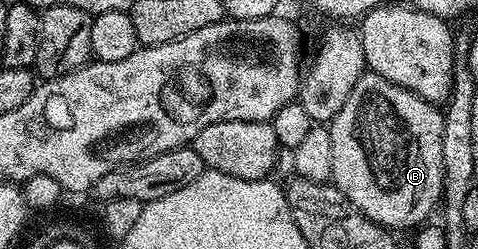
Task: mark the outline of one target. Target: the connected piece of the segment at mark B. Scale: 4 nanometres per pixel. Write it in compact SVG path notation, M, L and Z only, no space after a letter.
M369 72L362 74L360 80L356 80L356 84L348 96L348 100L344 100L344 108L340 108L340 112L328 124L330 139L332 140L332 172L330 173L330 178L333 185L338 187L340 193L365 218L371 218L379 226L387 227L391 231L399 232L398 230L406 230L409 226L414 228L419 224L425 223L429 219L426 217L433 212L434 205L436 207L439 205L442 196L442 137L444 136L444 120L442 116L443 111L435 103L416 96L410 90L405 90L396 84L392 84L392 80L384 80L384 76L380 76L379 74L371 74Z

